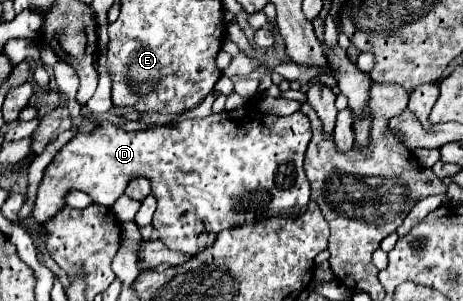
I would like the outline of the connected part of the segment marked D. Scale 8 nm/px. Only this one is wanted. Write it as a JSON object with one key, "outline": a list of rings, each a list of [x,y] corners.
{"outline":[[[255,105],[223,111],[205,119],[183,119],[177,125],[153,127],[137,133],[127,133],[101,121],[97,129],[79,133],[71,139],[49,163],[37,191],[33,217],[37,223],[53,219],[65,207],[65,197],[71,189],[91,195],[97,205],[112,207],[132,178],[145,176],[151,181],[151,193],[157,199],[153,227],[159,231],[159,239],[173,251],[195,255],[197,251],[211,247],[223,229],[305,213],[309,203],[309,181],[303,171],[303,159],[309,141],[311,125],[301,111],[289,117],[275,117],[263,115]]]}

